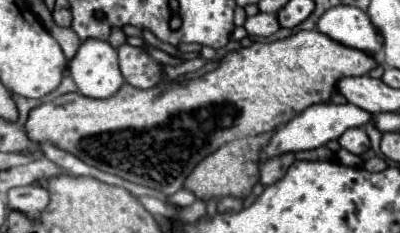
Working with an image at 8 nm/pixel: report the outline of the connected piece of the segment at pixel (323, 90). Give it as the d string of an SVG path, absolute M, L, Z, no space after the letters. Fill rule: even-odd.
M315 29L301 31L281 41L257 41L251 47L227 53L215 71L199 79L183 83L159 83L147 91L139 91L125 83L109 99L87 99L79 93L61 95L31 111L27 135L37 143L51 141L87 165L119 175L127 181L135 181L137 185L157 189L169 197L183 187L183 181L195 169L195 165L201 163L209 153L215 153L221 145L275 131L277 127L289 123L293 113L301 113L317 103L327 103L343 77L367 75L377 65L379 63L369 53L341 45L325 33Z

